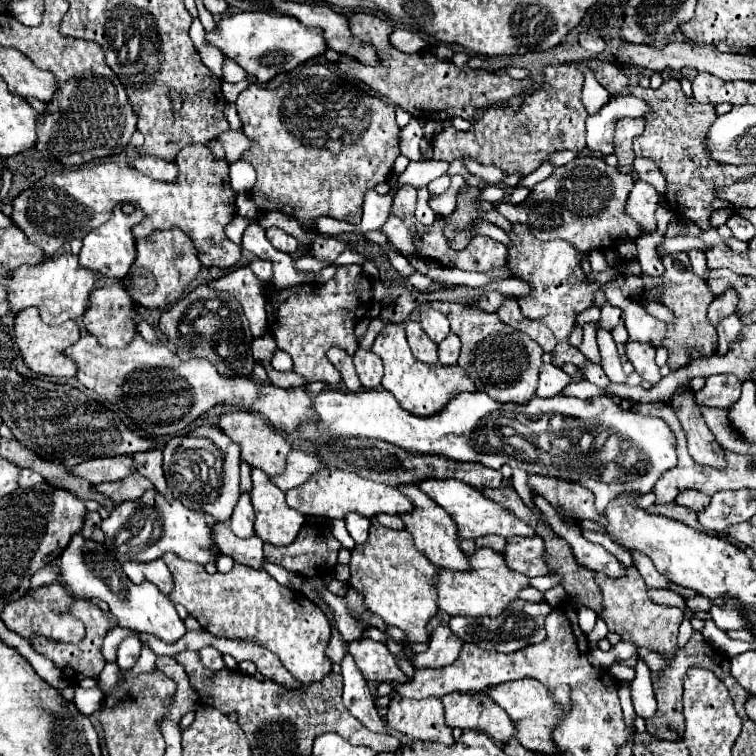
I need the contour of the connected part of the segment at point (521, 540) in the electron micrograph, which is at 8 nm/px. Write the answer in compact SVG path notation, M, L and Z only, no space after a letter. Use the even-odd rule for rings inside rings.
M512 537L506 539L504 547L504 561L516 573L526 577L550 575L546 557L544 557L544 543L540 537Z

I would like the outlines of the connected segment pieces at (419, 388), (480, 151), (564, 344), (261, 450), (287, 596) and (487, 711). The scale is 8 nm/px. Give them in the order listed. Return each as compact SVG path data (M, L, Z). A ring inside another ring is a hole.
M390 323L390 325L386 325L386 327L380 331L380 335L376 337L376 341L374 341L374 345L372 345L372 351L384 361L382 387L384 387L386 391L390 391L390 393L400 401L402 409L406 409L406 411L410 411L410 413L414 413L414 415L430 417L430 415L438 413L438 411L440 411L452 397L456 397L460 391L476 391L476 385L470 381L470 377L466 377L466 371L464 371L460 365L450 365L450 367L440 365L440 363L436 363L436 365L424 365L424 363L420 363L418 359L414 359L410 347L408 343L406 343L404 327L402 327L400 323Z
M580 59L562 65L548 65L542 73L542 87L530 93L518 109L494 107L486 109L484 115L472 123L470 131L456 131L446 127L432 139L432 157L436 161L448 161L460 157L472 157L482 165L496 165L504 173L518 173L522 177L536 171L542 163L550 161L550 155L556 151L582 151L586 147L586 111L580 101L580 91L584 83L582 65L596 73L600 85L604 85L612 95L618 95L628 89L630 79L624 73L624 67L618 63L598 61L598 59Z
M516 223L512 227L512 231L507 233L513 245L507 252L507 267L512 273L512 277L526 281L532 287L528 297L518 297L522 315L538 317L538 321L544 321L556 335L558 345L552 351L552 355L554 355L552 365L562 367L566 363L574 363L576 367L582 369L588 363L588 359L576 347L572 347L568 343L568 337L576 325L576 315L592 305L594 293L598 291L600 284L592 283L586 273L582 271L580 251L576 251L572 245L568 245L566 241L542 243L536 237L528 235L526 227L524 227L524 231L520 231L520 227L524 227L524 225ZM524 237L526 237L526 241L524 241Z
M230 407L228 411L222 411L220 413L216 425L240 447L240 459L244 463L248 463L250 467L262 469L268 477L278 475L278 473L284 471L284 467L286 467L286 455L290 453L290 445L282 437L282 433L278 433L268 423L264 423L258 415L254 415L250 411L242 411L242 409Z
M168 553L164 559L174 577L170 601L184 605L188 613L198 619L202 629L218 637L246 639L266 647L300 683L306 685L322 681L322 677L332 671L332 661L326 655L332 637L330 623L322 609L304 593L282 587L266 571L240 563L236 563L230 573L210 575L202 565L186 561L174 553Z
M452 693L444 695L440 701L448 727L482 731L496 743L506 743L516 733L504 709L484 693Z

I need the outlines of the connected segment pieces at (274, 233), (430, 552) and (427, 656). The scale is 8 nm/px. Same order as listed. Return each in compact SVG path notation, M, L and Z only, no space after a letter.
M270 227L270 229L266 229L266 231L268 231L268 241L270 241L278 251L294 253L294 251L300 247L300 243L296 241L296 237L284 233L284 231L278 229L278 227Z
M400 485L398 489L402 489L402 493L406 493L406 497L410 497L410 501L414 501L414 509L410 513L402 515L404 529L410 531L412 541L414 541L414 547L420 553L424 553L428 557L428 561L432 561L436 567L466 571L470 565L468 565L466 555L458 547L460 537L456 533L456 525L450 519L450 515L446 515L446 511L442 511L434 501L430 501L416 485Z
M444 619L444 623L440 627L434 629L430 645L424 653L414 655L414 669L438 669L444 665L450 665L458 653L462 649L462 641L456 641L452 631L448 629L448 619Z

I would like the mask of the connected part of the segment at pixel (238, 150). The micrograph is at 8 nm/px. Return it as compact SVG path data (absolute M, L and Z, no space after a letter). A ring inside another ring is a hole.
M232 129L226 131L226 133L220 133L218 141L224 147L224 155L226 155L224 159L226 159L226 163L238 161L242 157L242 153L250 147L248 137L242 131L232 131Z

